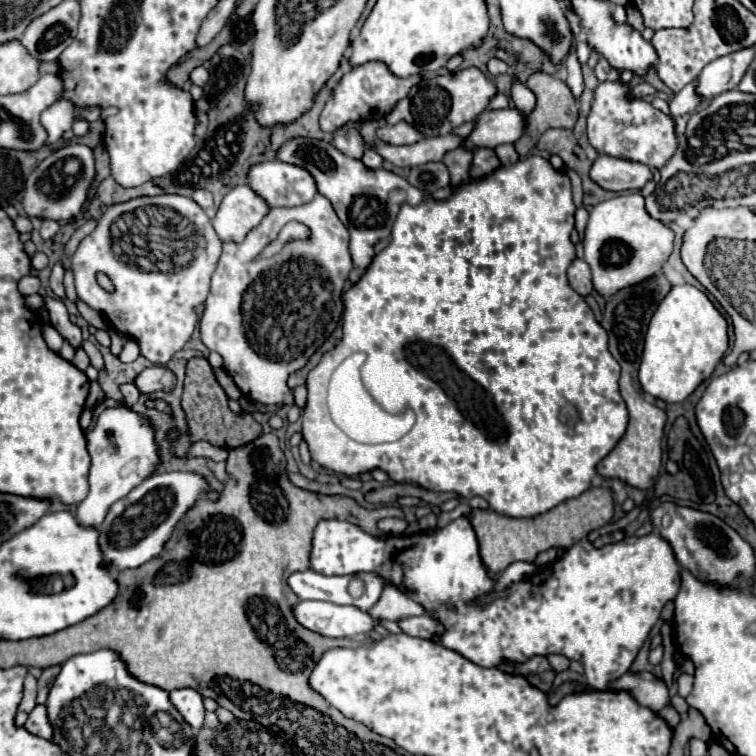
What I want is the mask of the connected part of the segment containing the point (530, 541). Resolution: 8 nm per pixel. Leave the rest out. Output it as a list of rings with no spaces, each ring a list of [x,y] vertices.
[[[591,487],[579,497],[571,499],[571,505],[561,503],[553,507],[553,511],[547,511],[545,515],[537,515],[529,519],[513,519],[513,517],[497,515],[491,509],[485,509],[485,511],[477,509],[469,513],[471,525],[479,539],[481,559],[491,573],[499,573],[507,569],[513,561],[535,561],[537,553],[549,547],[569,549],[575,543],[575,535],[577,535],[577,541],[585,539],[591,529],[605,525],[611,517],[613,517],[613,499],[611,499],[611,491],[605,487]]]

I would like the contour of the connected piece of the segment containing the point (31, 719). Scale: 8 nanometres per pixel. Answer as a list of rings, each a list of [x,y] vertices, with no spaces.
[[[35,705],[35,709],[29,713],[25,725],[23,725],[31,735],[43,737],[47,741],[53,741],[53,725],[47,719],[47,707],[45,705]]]

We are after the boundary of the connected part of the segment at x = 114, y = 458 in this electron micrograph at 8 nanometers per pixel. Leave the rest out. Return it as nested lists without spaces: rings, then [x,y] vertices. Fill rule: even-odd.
[[[127,407],[105,409],[97,417],[93,430],[86,433],[86,441],[87,450],[91,453],[91,489],[89,495],[77,505],[77,521],[85,527],[97,529],[103,523],[107,509],[155,471],[159,463],[159,453],[157,445],[153,443],[153,429],[145,423],[145,419],[139,413]],[[111,441],[117,443],[117,453],[107,451],[107,445],[110,445]]]

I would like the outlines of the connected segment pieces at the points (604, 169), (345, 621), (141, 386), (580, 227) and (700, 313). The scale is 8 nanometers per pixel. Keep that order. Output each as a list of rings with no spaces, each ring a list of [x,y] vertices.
[[[597,155],[589,177],[607,191],[639,191],[653,175],[651,169],[643,163],[617,159],[609,155]]]
[[[299,601],[293,605],[293,615],[299,625],[325,637],[353,637],[367,633],[377,625],[369,613],[357,607],[321,601]]]
[[[153,365],[137,375],[135,385],[141,395],[151,395],[155,391],[171,391],[175,387],[175,375],[167,367]]]
[[[579,207],[579,209],[575,211],[575,227],[577,227],[577,233],[579,233],[579,237],[581,237],[581,239],[583,239],[583,235],[585,235],[587,219],[589,219],[587,209],[585,209],[585,207]]]
[[[693,285],[673,287],[653,313],[645,335],[645,349],[637,375],[641,389],[667,403],[683,401],[713,373],[727,347],[727,321],[707,295]]]

